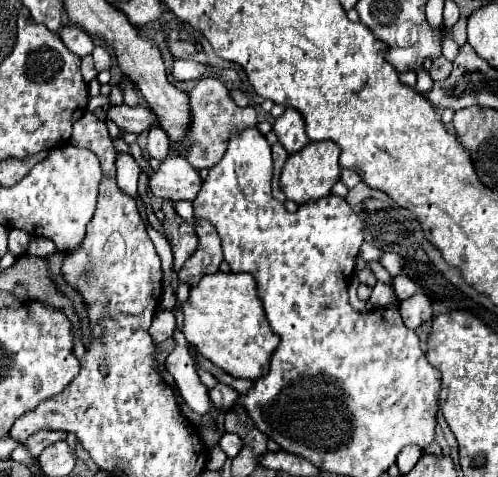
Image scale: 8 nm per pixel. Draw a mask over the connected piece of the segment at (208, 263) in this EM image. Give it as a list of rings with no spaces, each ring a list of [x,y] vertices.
[[[196,221],[194,231],[198,235],[198,249],[188,257],[184,267],[178,271],[178,279],[186,285],[196,285],[204,275],[216,273],[222,263],[220,237],[212,225],[206,221]]]

